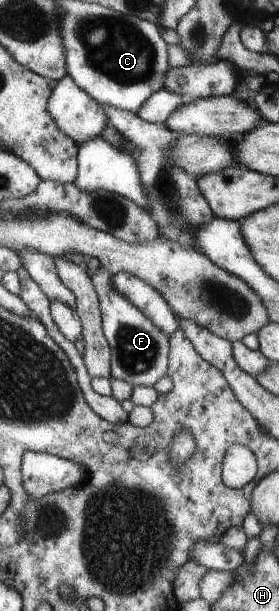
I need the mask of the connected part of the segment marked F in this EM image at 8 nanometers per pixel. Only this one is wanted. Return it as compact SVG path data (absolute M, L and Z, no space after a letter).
M67 251L62 256L68 261L78 264L93 280L94 287L101 300L101 316L104 320L106 339L112 348L112 370L109 378L119 379L136 386L154 387L169 371L168 352L170 349L168 336L134 303L122 295L113 286L113 275L106 268L98 267L90 271L88 258L80 252Z

